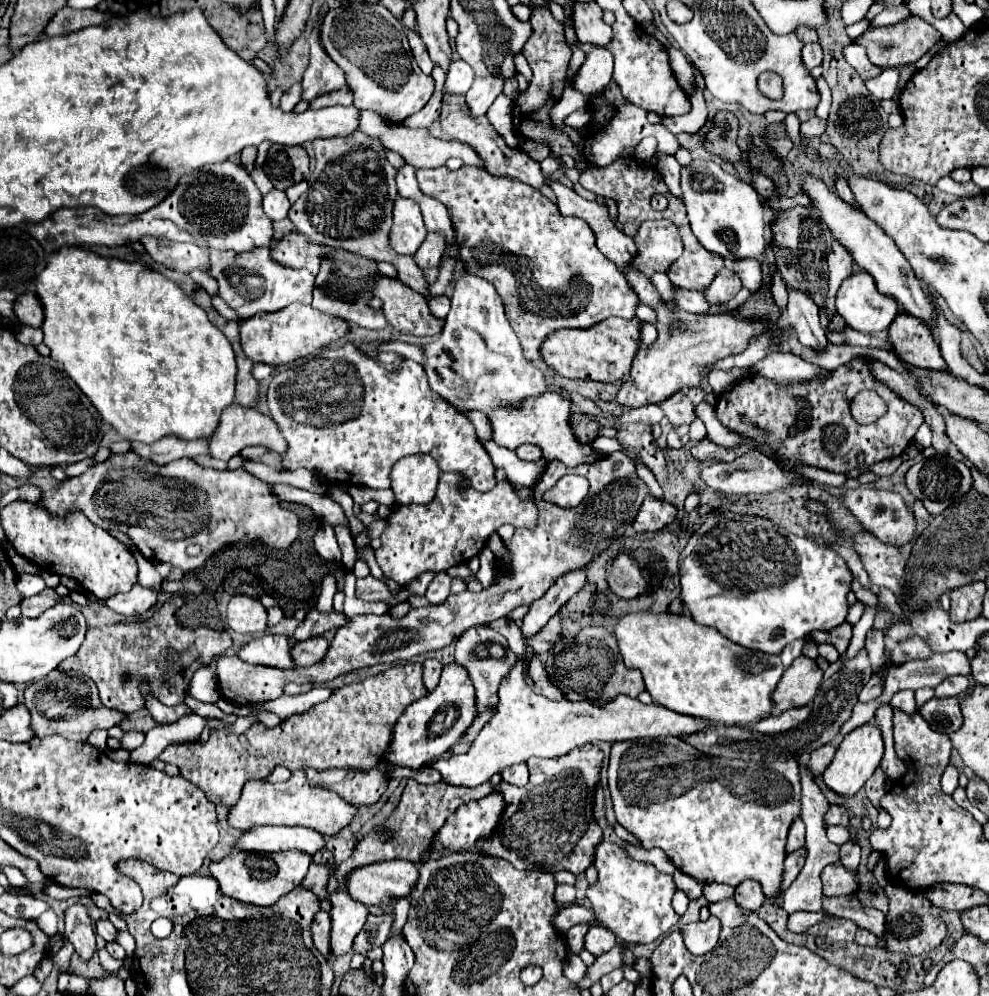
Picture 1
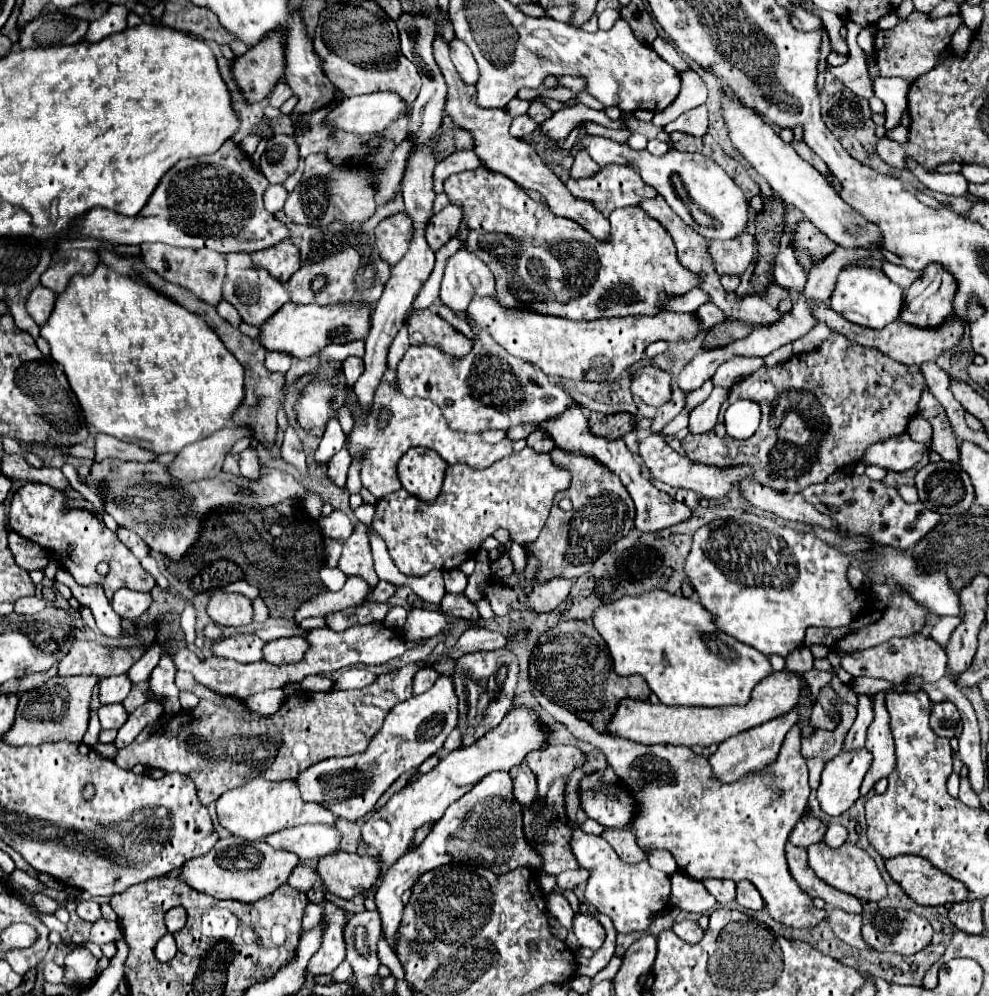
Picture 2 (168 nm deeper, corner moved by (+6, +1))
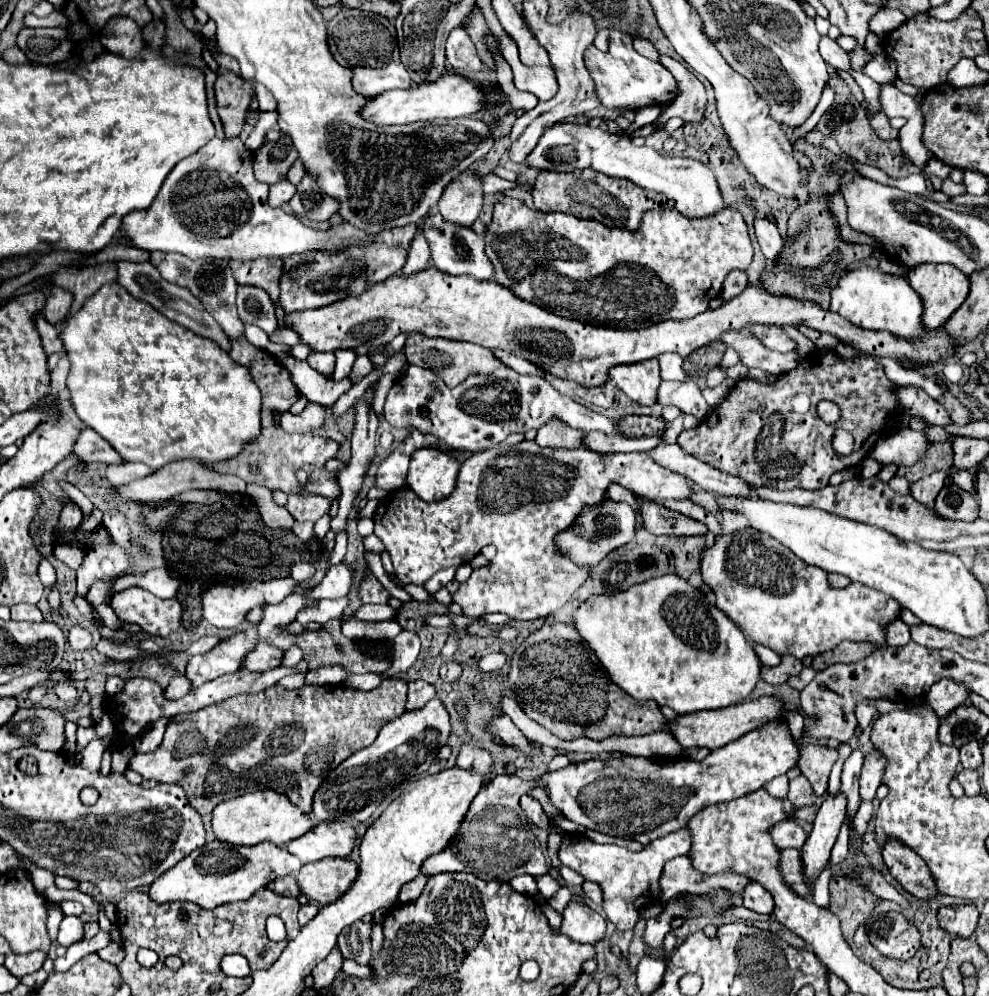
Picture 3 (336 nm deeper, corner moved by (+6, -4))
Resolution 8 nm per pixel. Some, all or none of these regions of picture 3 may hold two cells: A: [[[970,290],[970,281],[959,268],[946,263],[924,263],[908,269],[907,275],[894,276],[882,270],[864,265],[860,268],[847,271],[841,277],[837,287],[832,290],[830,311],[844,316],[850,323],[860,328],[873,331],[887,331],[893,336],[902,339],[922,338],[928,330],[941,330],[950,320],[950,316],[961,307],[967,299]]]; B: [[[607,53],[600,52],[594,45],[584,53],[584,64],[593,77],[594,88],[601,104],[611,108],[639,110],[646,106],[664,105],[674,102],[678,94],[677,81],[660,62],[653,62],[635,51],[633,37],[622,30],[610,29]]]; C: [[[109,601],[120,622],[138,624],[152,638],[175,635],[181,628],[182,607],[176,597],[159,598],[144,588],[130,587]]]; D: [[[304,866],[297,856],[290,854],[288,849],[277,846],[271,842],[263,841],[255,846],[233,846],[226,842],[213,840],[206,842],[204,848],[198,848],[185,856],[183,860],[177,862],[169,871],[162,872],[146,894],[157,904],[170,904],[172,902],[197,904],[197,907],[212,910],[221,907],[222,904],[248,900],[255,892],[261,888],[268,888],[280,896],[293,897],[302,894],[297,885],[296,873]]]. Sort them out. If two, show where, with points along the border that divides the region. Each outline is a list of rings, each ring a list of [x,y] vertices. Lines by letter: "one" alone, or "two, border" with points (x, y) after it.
A: two, border (906, 276), (908, 283), (921, 299), (921, 321), (928, 329)
B: one
C: one
D: two, border (294, 876), (288, 874), (276, 877), (265, 887)

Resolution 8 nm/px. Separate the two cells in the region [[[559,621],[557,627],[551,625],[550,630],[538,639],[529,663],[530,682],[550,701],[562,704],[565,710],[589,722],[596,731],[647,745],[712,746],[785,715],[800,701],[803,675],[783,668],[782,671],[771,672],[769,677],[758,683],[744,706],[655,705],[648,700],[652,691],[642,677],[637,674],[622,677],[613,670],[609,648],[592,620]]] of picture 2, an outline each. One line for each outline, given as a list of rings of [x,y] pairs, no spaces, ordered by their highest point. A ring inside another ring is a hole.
[[[592,620],[559,621],[557,627],[551,625],[550,630],[538,639],[539,643],[529,663],[530,682],[550,701],[562,704],[565,710],[589,722],[596,731],[606,732],[608,721],[612,719],[621,699],[648,700],[652,691],[637,674],[626,677],[617,675],[613,670],[609,648],[593,626]]]
[[[786,668],[771,672],[753,689],[751,699],[744,706],[729,707],[691,707],[655,705],[649,700],[623,698],[617,704],[612,719],[608,721],[606,732],[609,735],[622,737],[629,741],[653,744],[670,744],[673,746],[712,746],[720,744],[728,737],[741,734],[742,731],[761,726],[761,723],[785,715],[798,706],[802,693],[803,675],[791,672]]]

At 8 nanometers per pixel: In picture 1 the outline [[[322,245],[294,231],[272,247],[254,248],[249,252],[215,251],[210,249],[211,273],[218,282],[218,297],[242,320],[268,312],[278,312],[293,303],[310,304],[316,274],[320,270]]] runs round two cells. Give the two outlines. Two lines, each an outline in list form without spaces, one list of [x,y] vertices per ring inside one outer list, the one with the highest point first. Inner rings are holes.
[[[294,231],[286,234],[270,247],[271,259],[291,269],[307,269],[316,275],[320,270],[322,245],[310,241],[305,235]]]
[[[270,247],[249,252],[215,251],[210,249],[211,273],[218,282],[218,297],[242,320],[268,312],[278,312],[293,303],[310,304],[316,275],[307,269],[291,269],[271,259]]]

